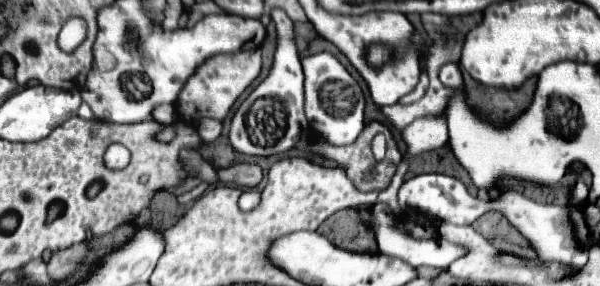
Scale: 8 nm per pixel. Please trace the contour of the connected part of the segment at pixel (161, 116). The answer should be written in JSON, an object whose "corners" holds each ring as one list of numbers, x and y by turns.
{"corners":[[161,104,161,106,155,106,153,108,153,118,155,122,161,122,161,124,169,124,175,120,175,108,171,104]]}

